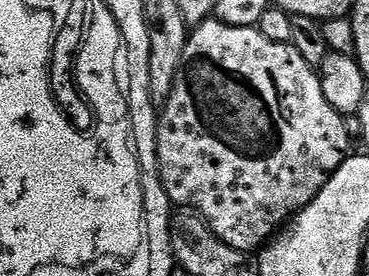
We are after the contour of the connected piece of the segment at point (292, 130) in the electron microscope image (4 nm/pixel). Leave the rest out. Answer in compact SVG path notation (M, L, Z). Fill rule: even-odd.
M208 19L194 26L188 32L187 46L181 55L181 67L177 67L177 79L173 79L173 91L169 91L169 99L161 107L158 114L159 128L155 131L155 154L159 164L159 178L163 189L169 195L172 206L183 211L198 214L206 222L215 237L229 247L250 254L250 249L259 249L267 240L274 238L281 227L300 213L329 183L333 171L341 167L341 163L352 152L351 133L347 130L344 114L329 107L329 99L325 99L325 91L321 91L318 72L301 59L299 52L289 43L275 43L267 39L258 27L233 27L216 19Z

